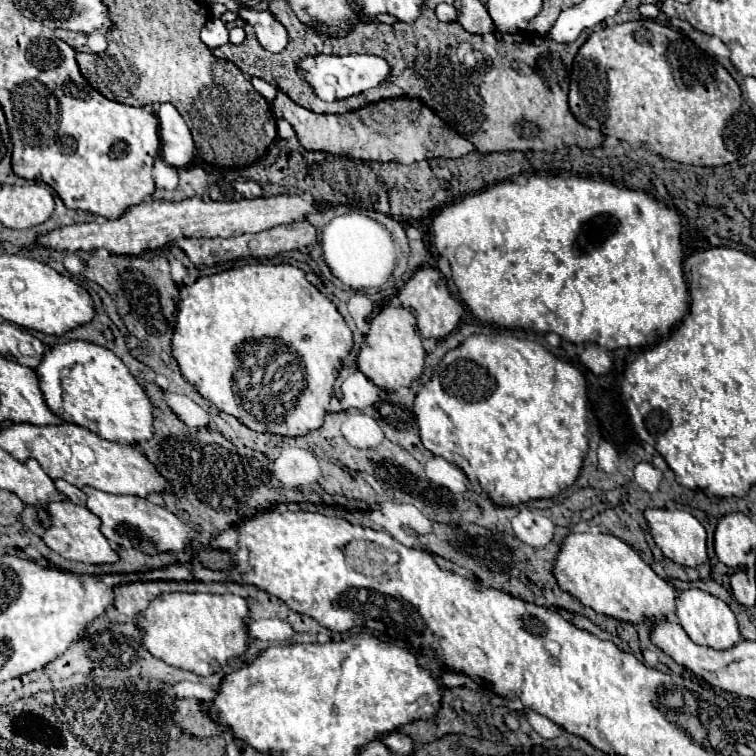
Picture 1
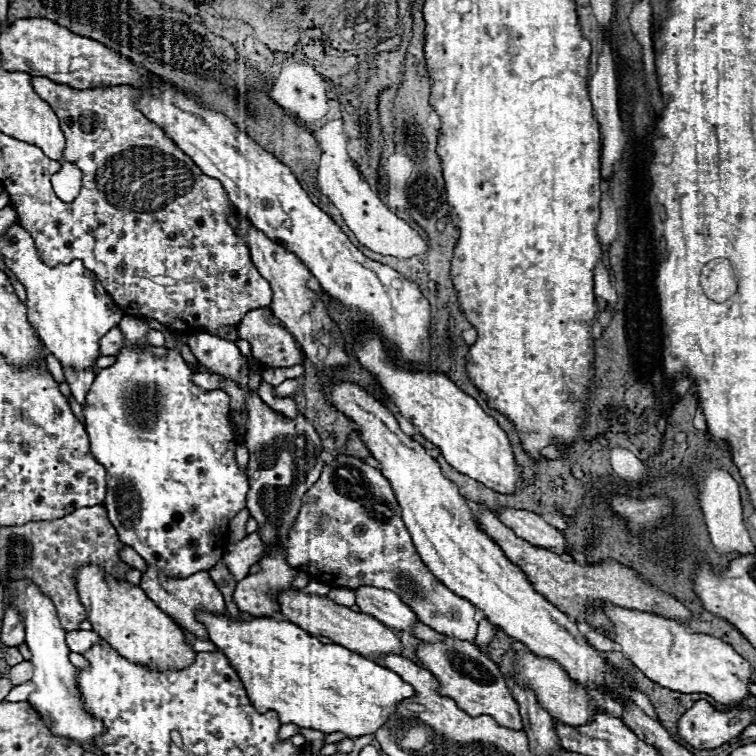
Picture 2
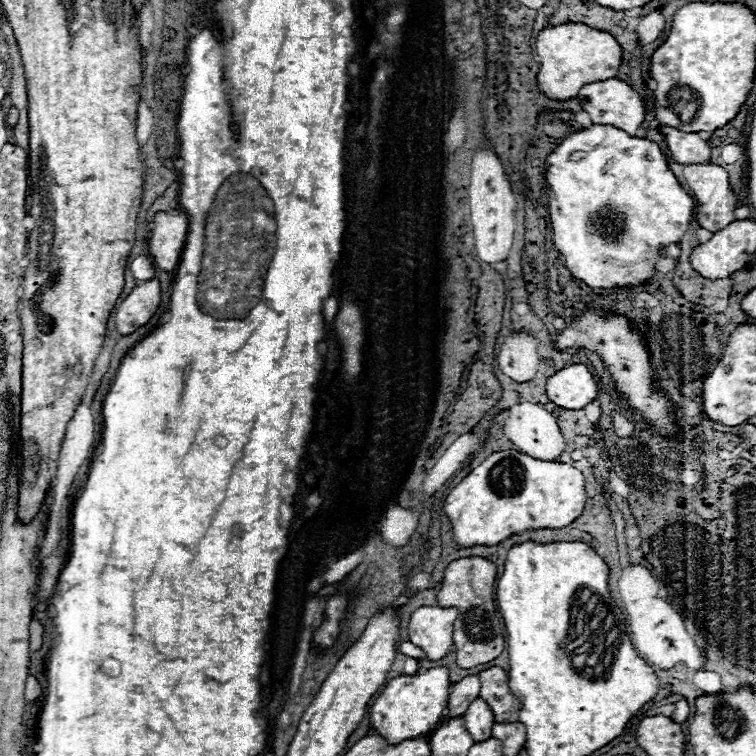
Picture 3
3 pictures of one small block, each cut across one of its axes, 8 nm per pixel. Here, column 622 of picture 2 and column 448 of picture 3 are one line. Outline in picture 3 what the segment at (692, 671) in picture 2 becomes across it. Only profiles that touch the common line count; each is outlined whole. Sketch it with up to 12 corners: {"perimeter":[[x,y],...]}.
{"perimeter":[[418,608],[408,640],[426,660],[442,660],[454,646],[456,608]]}

